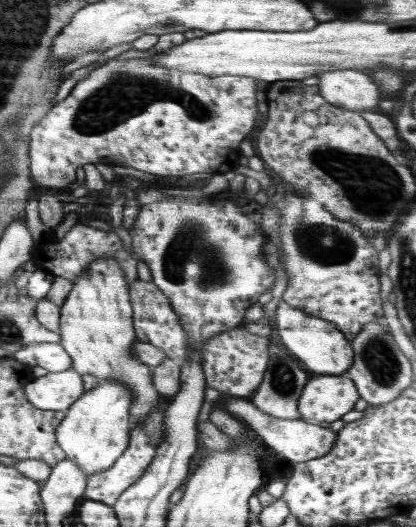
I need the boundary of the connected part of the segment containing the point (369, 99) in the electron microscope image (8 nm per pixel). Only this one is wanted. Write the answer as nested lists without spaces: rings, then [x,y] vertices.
[[[357,70],[325,72],[316,78],[322,97],[339,108],[370,111],[383,99],[381,88],[370,75]]]

